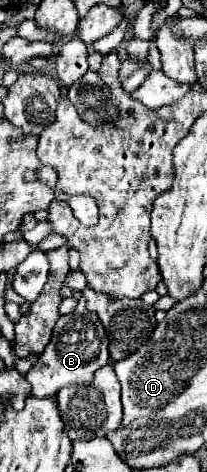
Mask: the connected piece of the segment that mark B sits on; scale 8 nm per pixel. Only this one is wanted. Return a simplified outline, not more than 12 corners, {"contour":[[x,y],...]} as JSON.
{"contour":[[80,297],[26,373],[32,397],[90,383],[108,337]]}

